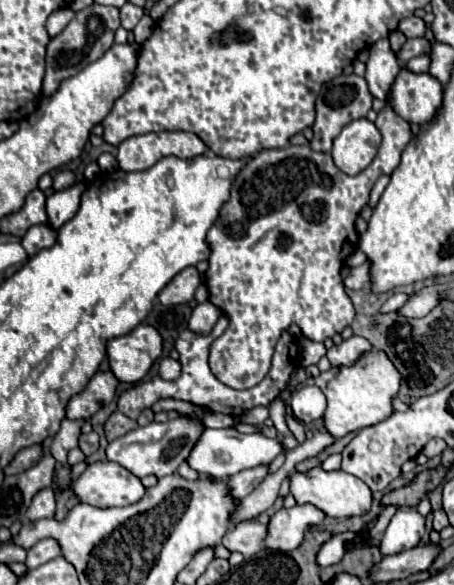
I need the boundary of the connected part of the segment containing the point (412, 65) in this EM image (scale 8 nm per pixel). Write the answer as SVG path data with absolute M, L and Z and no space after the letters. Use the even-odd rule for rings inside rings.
M428 52L428 56L416 56L416 58L408 60L406 66L412 72L428 72L428 68L430 68L430 52Z

